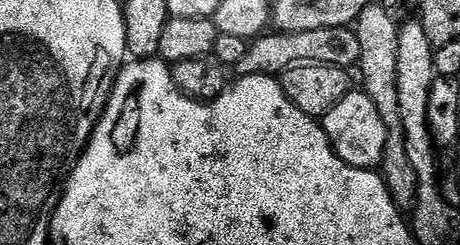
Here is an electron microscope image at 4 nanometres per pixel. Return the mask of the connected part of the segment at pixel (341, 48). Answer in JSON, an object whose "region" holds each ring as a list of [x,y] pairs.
{"region":[[[345,26],[317,28],[317,32],[293,32],[292,34],[264,32],[248,45],[237,70],[242,76],[261,76],[262,74],[281,76],[290,66],[299,66],[302,62],[351,68],[358,63],[360,52],[361,44],[357,44],[354,29]]]}

